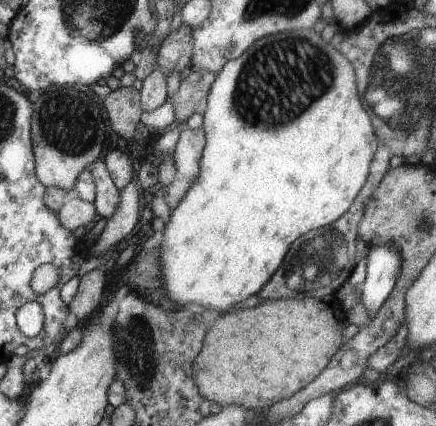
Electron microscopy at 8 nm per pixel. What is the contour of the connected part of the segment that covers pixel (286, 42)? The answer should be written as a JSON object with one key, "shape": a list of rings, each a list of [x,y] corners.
{"shape":[[[313,29],[292,30],[258,38],[258,41],[250,45],[245,53],[226,62],[220,73],[215,74],[215,79],[208,89],[203,127],[205,143],[198,160],[200,172],[185,191],[182,200],[178,201],[176,208],[171,210],[168,222],[163,224],[162,242],[158,247],[160,278],[162,278],[162,290],[168,300],[198,311],[211,308],[222,314],[230,310],[234,304],[256,294],[270,280],[270,276],[280,266],[288,246],[294,240],[309,230],[328,226],[348,210],[350,203],[366,182],[369,164],[376,152],[378,140],[374,136],[374,126],[370,126],[370,118],[366,116],[360,98],[356,94],[354,68],[350,60],[346,60],[340,52],[336,52],[330,46],[330,42],[322,40],[320,34]]]}

